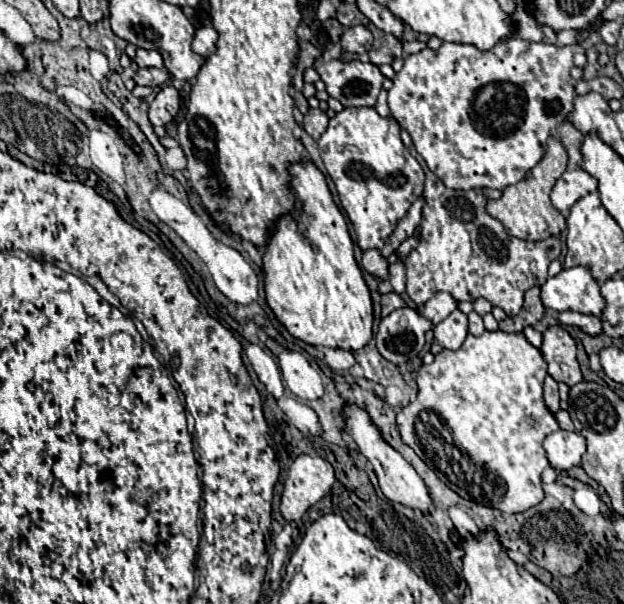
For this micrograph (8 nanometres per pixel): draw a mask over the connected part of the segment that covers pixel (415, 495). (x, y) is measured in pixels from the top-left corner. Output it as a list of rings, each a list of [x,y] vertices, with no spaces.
[[[346,406],[344,410],[346,410],[346,414],[348,414],[346,430],[348,430],[348,434],[356,440],[356,444],[358,444],[358,448],[360,448],[360,454],[364,454],[364,456],[370,460],[370,464],[374,466],[374,472],[376,472],[376,476],[378,476],[378,484],[380,484],[380,490],[384,492],[384,496],[386,496],[388,500],[400,502],[400,504],[404,504],[404,506],[408,506],[408,508],[412,508],[412,510],[420,510],[420,512],[424,512],[424,514],[428,514],[428,512],[432,514],[432,512],[436,510],[436,506],[434,506],[434,500],[432,500],[432,496],[430,496],[430,490],[428,490],[426,482],[418,476],[418,472],[414,472],[414,468],[412,468],[394,448],[390,448],[390,446],[382,440],[378,428],[372,424],[370,416],[366,414],[366,410],[362,410],[362,408],[358,408],[358,406]]]

